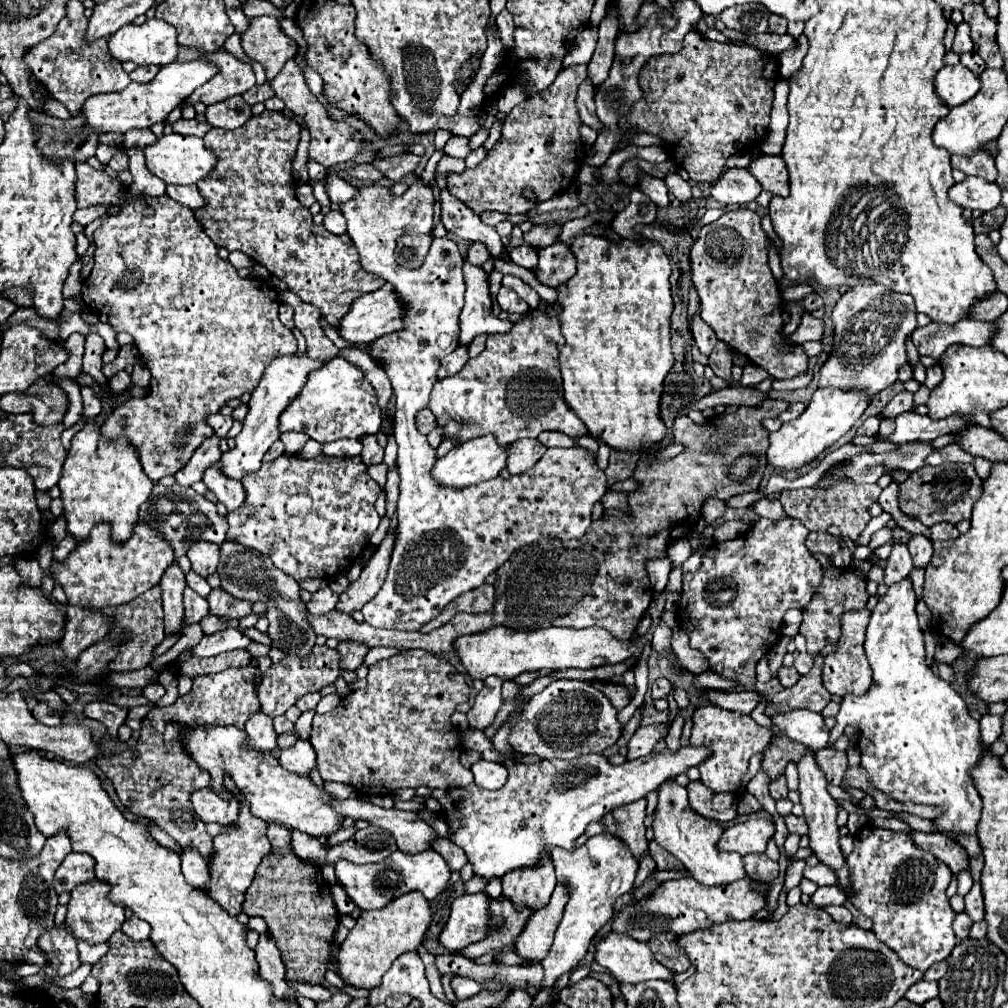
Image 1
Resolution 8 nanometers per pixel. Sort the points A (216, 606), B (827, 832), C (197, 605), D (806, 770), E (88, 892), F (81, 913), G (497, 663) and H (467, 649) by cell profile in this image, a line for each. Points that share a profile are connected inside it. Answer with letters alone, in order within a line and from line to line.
A
B D
C
E F
G H

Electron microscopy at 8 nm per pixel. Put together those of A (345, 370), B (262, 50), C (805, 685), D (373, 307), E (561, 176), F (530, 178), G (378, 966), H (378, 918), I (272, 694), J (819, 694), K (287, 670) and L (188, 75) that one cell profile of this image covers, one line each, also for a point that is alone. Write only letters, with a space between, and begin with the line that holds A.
A
B
C J
D
E F
G H
I K
L

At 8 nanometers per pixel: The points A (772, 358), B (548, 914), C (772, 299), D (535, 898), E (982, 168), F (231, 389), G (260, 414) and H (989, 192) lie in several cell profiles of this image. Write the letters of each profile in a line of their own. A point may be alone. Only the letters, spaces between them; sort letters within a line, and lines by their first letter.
A C
B
D
E
F
G
H

